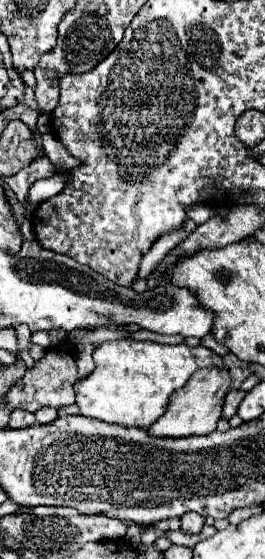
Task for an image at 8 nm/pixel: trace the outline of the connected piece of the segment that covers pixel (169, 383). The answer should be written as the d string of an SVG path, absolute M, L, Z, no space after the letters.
M120 339L120 341L106 341L94 351L96 369L92 375L88 375L84 381L76 383L76 405L80 407L80 415L106 421L106 423L118 423L126 427L142 427L148 429L160 415L164 415L168 407L170 395L184 385L184 381L190 379L190 375L202 367L224 367L222 359L206 349L206 347L188 347L182 345L160 345L150 341L134 341L134 339Z

